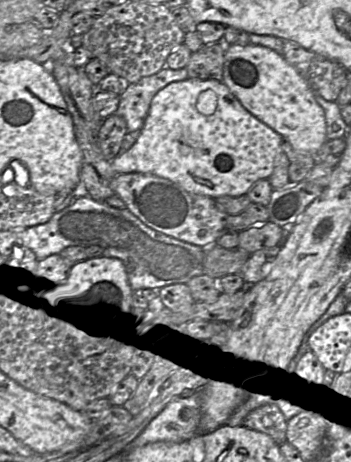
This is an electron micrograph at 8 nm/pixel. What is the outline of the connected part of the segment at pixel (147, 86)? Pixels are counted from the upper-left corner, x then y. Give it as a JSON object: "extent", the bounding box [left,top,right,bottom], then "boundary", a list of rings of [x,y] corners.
{"extent":[116,67,189,132],"boundary":[[[164,67],[158,73],[144,77],[136,83],[126,86],[120,95],[116,114],[122,116],[127,124],[128,132],[140,132],[149,113],[154,96],[173,82],[189,78],[186,68],[172,70]]]}

